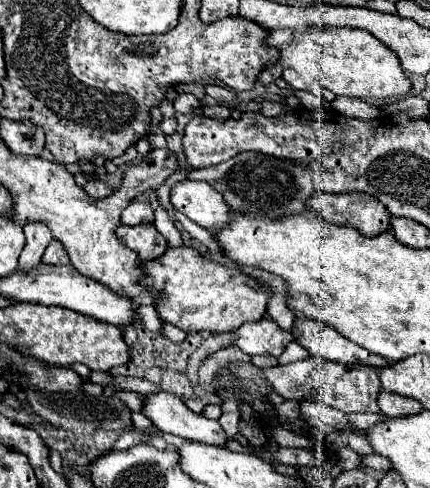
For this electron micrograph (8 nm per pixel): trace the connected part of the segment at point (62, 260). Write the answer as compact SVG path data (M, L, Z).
M52 239L52 243L48 245L48 249L44 251L44 257L42 257L44 263L50 263L50 265L68 265L68 253L64 249L64 245L58 241L58 239Z

